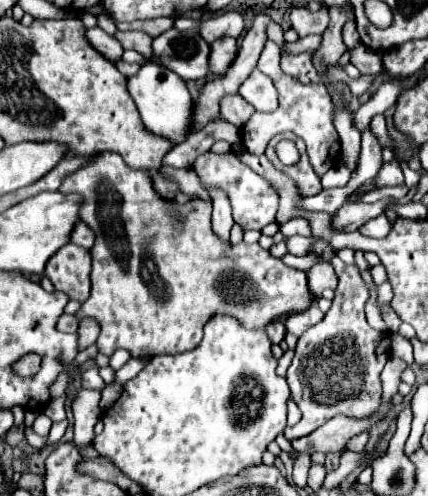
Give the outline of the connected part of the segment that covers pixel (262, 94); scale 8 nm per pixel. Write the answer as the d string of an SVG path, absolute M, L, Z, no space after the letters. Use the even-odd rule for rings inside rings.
M257 68L241 84L239 94L259 112L273 112L277 108L277 90L273 86L273 80L261 74Z

